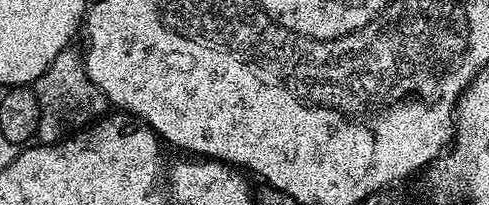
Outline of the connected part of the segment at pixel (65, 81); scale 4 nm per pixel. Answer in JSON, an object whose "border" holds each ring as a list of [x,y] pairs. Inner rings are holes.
{"border":[[[71,48],[54,58],[35,81],[33,91],[38,98],[39,108],[38,130],[35,136],[42,144],[58,144],[76,135],[98,121],[106,113],[108,107],[103,92],[88,79],[82,55],[80,53],[78,55]]]}

